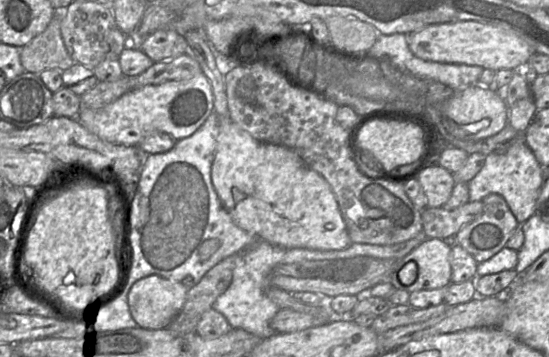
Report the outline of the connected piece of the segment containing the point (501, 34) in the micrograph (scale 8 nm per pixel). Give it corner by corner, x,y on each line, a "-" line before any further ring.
457,21
429,25
407,35
411,52
418,58
440,63
466,64
499,71
515,70
527,63
533,48
517,35
477,21

